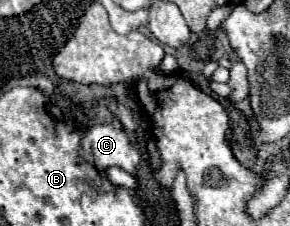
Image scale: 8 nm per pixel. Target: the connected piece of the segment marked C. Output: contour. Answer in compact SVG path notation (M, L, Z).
M113 118L111 124L95 124L87 128L81 144L83 158L89 160L97 170L103 172L111 166L117 166L131 176L137 176L141 152L131 144L117 118Z

